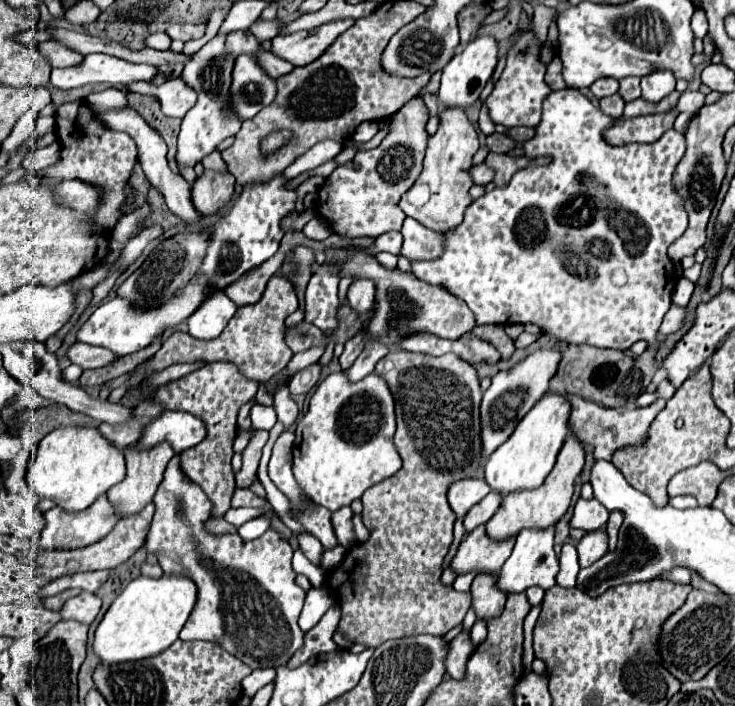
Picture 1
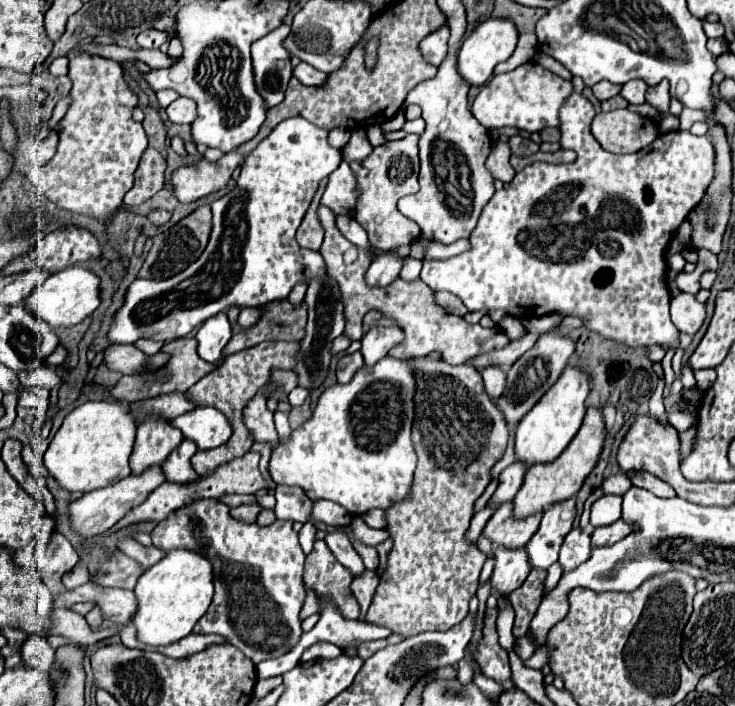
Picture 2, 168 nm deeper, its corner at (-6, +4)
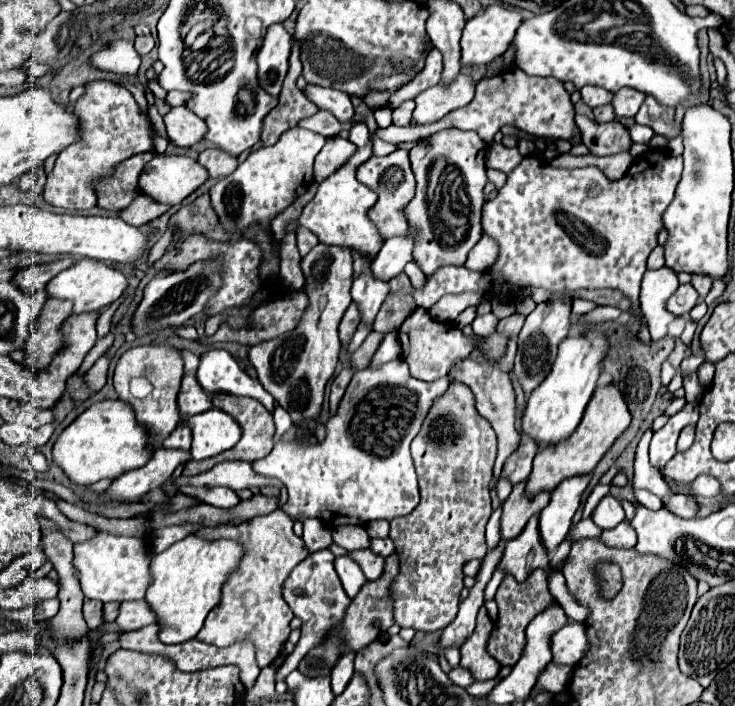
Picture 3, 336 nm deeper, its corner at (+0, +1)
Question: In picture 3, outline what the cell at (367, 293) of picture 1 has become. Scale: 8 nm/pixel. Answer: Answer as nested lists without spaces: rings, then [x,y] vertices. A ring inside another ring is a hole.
[[[412,232],[406,234],[406,238],[390,238],[384,240],[380,252],[372,260],[372,274],[374,278],[388,282],[394,276],[398,276],[404,266],[412,260]]]

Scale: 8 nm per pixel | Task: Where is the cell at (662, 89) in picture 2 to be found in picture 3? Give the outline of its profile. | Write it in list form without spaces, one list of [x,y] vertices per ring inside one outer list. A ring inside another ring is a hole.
[[[646,96],[636,114],[636,122],[650,126],[656,134],[666,138],[676,138],[680,134],[680,128],[674,124],[674,108],[660,106],[652,96]]]

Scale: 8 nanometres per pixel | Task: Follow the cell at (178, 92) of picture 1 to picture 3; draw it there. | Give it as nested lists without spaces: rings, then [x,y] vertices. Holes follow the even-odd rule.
[[[186,106],[170,108],[170,112],[164,116],[164,124],[170,140],[176,146],[184,146],[184,148],[190,148],[192,144],[200,142],[206,132],[204,120],[194,116],[194,112],[190,112]]]

